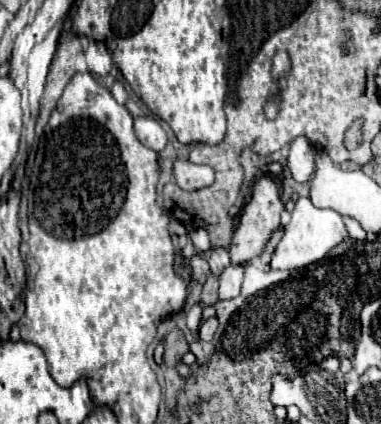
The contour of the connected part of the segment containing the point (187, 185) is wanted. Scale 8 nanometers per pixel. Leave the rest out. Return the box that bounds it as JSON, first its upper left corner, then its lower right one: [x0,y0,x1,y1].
[173,160,213,190]

